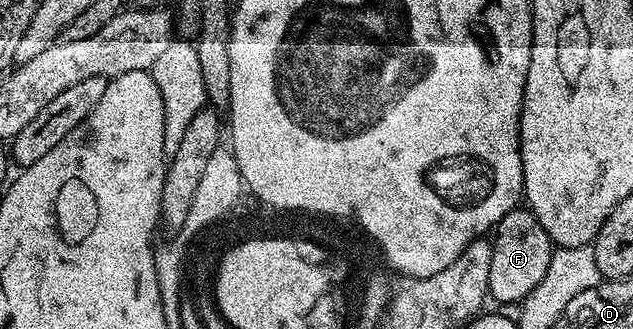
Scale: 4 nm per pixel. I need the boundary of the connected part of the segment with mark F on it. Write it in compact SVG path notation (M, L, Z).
M518 209L507 213L497 221L491 235L493 252L491 253L491 277L489 278L489 293L501 303L520 304L543 281L543 273L547 273L547 265L551 265L555 245L547 237L543 225L533 212L528 209Z

